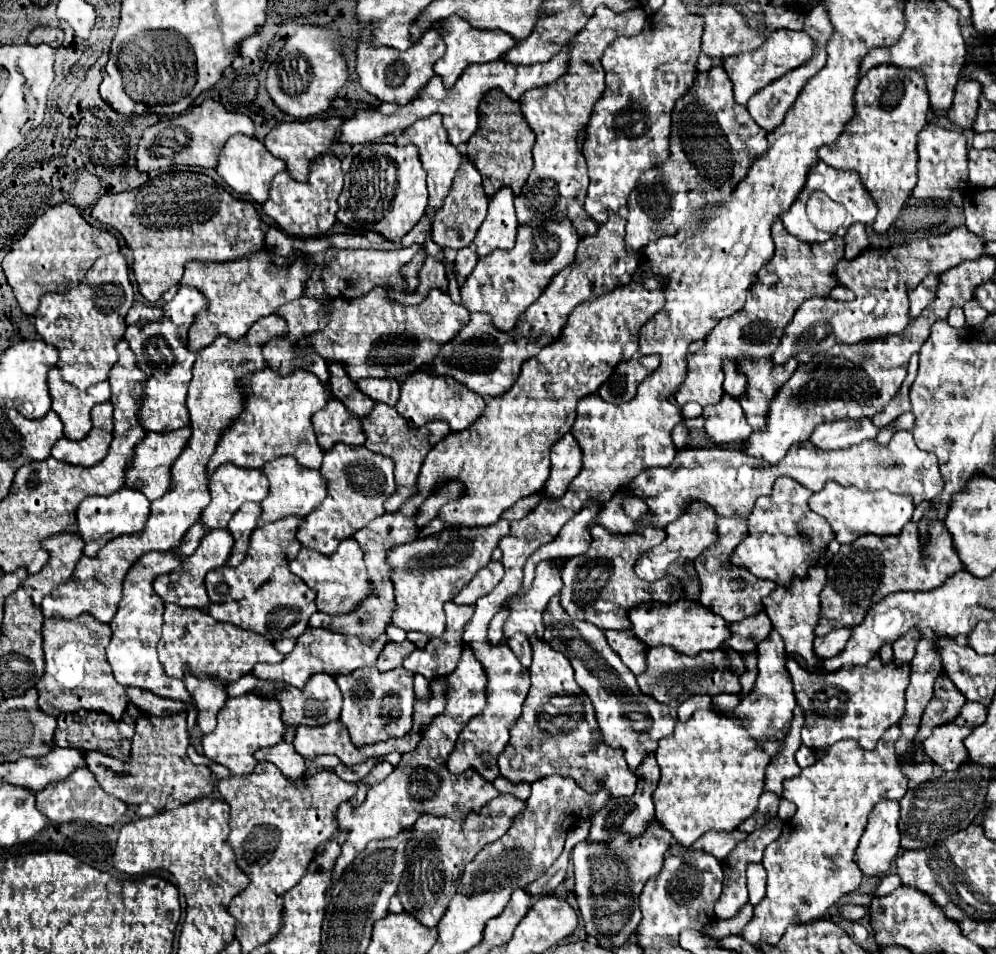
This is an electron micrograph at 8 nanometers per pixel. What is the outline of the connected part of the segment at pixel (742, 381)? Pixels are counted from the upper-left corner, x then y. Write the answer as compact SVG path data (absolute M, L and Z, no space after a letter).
M724 358L722 370L724 370L724 392L734 398L740 398L740 392L746 386L746 378L742 374L740 376L736 374L736 362L730 358Z

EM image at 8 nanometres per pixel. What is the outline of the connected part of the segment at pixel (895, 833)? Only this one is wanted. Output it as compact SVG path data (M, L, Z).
M884 800L876 804L868 818L868 826L856 848L856 864L864 878L884 874L900 850L900 804Z

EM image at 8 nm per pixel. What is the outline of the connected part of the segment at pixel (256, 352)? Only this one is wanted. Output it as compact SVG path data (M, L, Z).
M270 314L258 320L244 338L234 342L226 336L220 336L210 346L198 352L198 358L194 362L194 378L190 382L188 400L186 400L192 438L188 440L188 446L182 450L180 458L176 458L176 462L172 464L172 490L168 490L164 498L158 498L156 502L152 502L152 512L148 516L148 522L144 524L144 530L140 530L140 534L114 538L94 558L82 556L80 562L76 564L76 570L72 572L72 578L66 584L60 584L56 590L52 590L50 596L42 600L40 608L44 618L58 616L58 618L70 620L86 612L86 614L92 614L96 620L108 624L112 616L116 614L116 606L122 598L122 582L128 568L146 552L172 550L174 546L180 544L186 530L200 520L200 512L210 502L206 464L216 450L222 430L230 426L232 420L244 408L244 392L238 382L240 378L242 380L245 376L266 368L262 344L266 344L274 336L284 336L286 334L284 324L286 322L282 318Z

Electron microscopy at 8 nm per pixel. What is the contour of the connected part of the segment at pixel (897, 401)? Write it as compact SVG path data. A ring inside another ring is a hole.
M908 378L908 382L902 386L902 390L900 390L892 400L890 400L890 404L888 404L880 414L876 414L876 416L872 418L872 424L874 424L874 426L884 428L884 426L888 426L894 418L898 418L900 414L904 414L904 412L910 410L908 388L910 388L910 378Z

